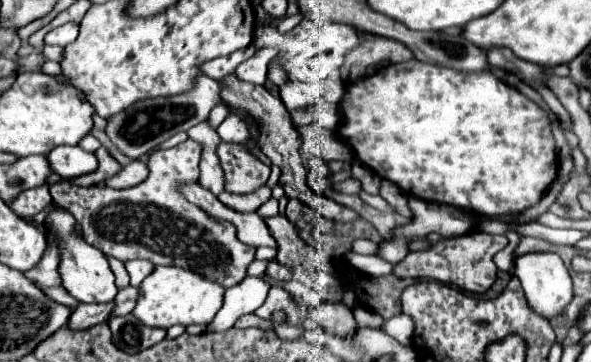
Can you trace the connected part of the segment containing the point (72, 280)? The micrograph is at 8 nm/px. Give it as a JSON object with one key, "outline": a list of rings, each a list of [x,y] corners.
{"outline":[[[54,204],[50,208],[52,210],[48,212],[48,216],[44,220],[44,226],[46,226],[48,234],[54,234],[58,250],[60,250],[58,272],[60,272],[64,290],[72,298],[76,298],[78,302],[86,302],[86,304],[88,302],[112,302],[114,296],[118,294],[118,288],[114,284],[114,274],[110,270],[108,258],[100,250],[94,250],[94,246],[86,244],[80,238],[80,234],[76,232],[74,216],[66,208],[60,208],[60,206],[54,206]]]}

